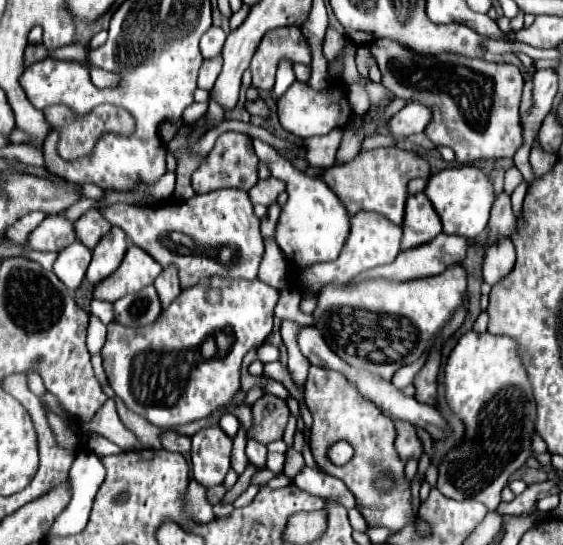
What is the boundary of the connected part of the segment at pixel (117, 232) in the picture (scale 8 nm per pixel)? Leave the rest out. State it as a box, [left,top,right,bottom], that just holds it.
[86,227,128,283]

